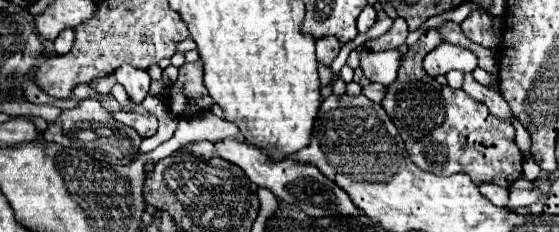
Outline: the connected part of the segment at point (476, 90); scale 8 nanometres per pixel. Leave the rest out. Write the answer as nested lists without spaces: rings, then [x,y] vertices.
[[[467,77],[467,79],[465,79],[463,91],[465,91],[467,95],[471,95],[473,99],[481,101],[481,103],[487,103],[487,105],[489,105],[489,111],[495,113],[495,117],[501,117],[501,121],[509,121],[509,123],[511,123],[513,111],[509,109],[507,101],[505,101],[497,91],[479,85],[473,77]]]

